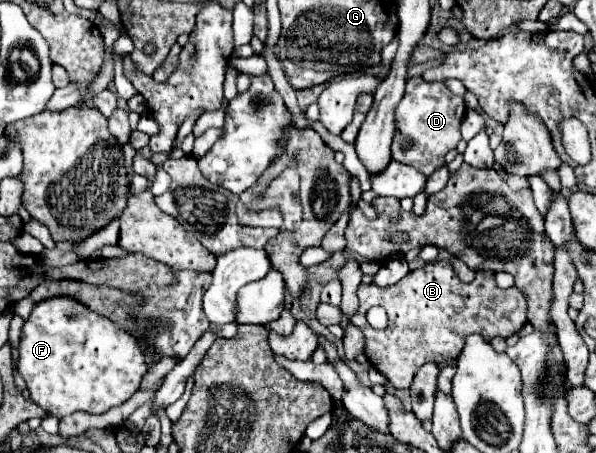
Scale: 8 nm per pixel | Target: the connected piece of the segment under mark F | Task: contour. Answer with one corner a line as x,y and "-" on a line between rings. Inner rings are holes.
53,296
51,300
41,300
35,304
29,320
25,322
21,330
17,368
27,382
33,402
61,420
77,410
103,414
113,406
121,406
139,388
141,378
147,372
147,362
133,334
119,328
107,316
101,316
89,310
85,304
79,304
79,300
71,300
71,296

